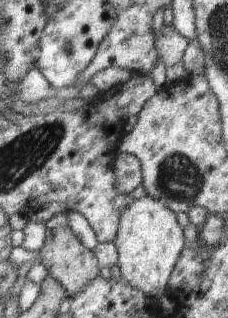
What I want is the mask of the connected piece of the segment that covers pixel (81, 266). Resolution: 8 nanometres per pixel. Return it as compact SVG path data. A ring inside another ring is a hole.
M64 213L51 217L45 223L45 230L49 230L49 236L45 236L45 246L38 251L40 257L35 263L45 266L49 276L56 279L65 288L69 297L75 296L75 292L79 292L79 288L85 288L91 280L100 276L100 264L93 251L83 246L77 236L71 232L68 217Z

